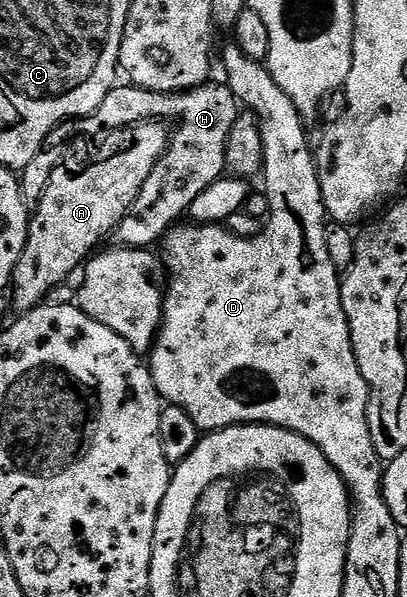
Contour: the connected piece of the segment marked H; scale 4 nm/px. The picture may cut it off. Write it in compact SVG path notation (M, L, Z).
M212 80L205 85L197 86L195 90L185 90L179 94L156 94L152 90L131 84L113 86L106 96L106 100L102 100L102 104L93 114L88 114L85 118L74 118L61 122L52 131L47 143L38 152L38 156L34 156L34 160L30 160L30 164L26 164L26 168L19 171L20 191L25 202L35 204L40 201L40 198L46 192L46 184L50 184L50 176L54 172L54 168L58 168L65 161L64 145L67 142L72 142L75 138L92 140L109 130L118 130L121 126L135 126L138 122L169 120L168 118L176 117L180 123L177 124L176 130L174 126L171 131L168 139L168 151L158 160L158 164L154 168L154 172L150 172L146 184L142 184L142 192L138 192L128 217L123 218L114 231L114 238L117 238L117 243L120 246L155 247L155 242L157 245L164 235L183 219L180 217L185 217L188 214L190 204L194 204L195 198L201 192L206 192L206 188L210 188L210 184L214 184L220 178L225 177L226 140L230 140L230 131L234 128L234 120L238 120L238 116L242 113L242 106L236 99L238 97L237 91L231 85L228 86L223 86L222 83Z

